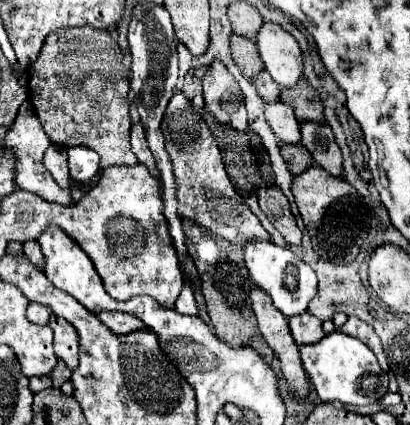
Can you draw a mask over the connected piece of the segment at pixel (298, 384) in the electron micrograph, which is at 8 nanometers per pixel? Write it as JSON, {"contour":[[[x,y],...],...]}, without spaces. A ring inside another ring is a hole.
{"contour":[[[252,286],[252,310],[258,318],[258,330],[262,338],[272,346],[274,358],[280,362],[280,370],[284,374],[286,384],[290,386],[294,400],[306,400],[310,394],[310,384],[304,374],[300,354],[298,354],[298,344],[290,336],[288,328],[288,318],[284,318],[272,302],[268,302],[268,294],[260,294],[256,286]]]}

